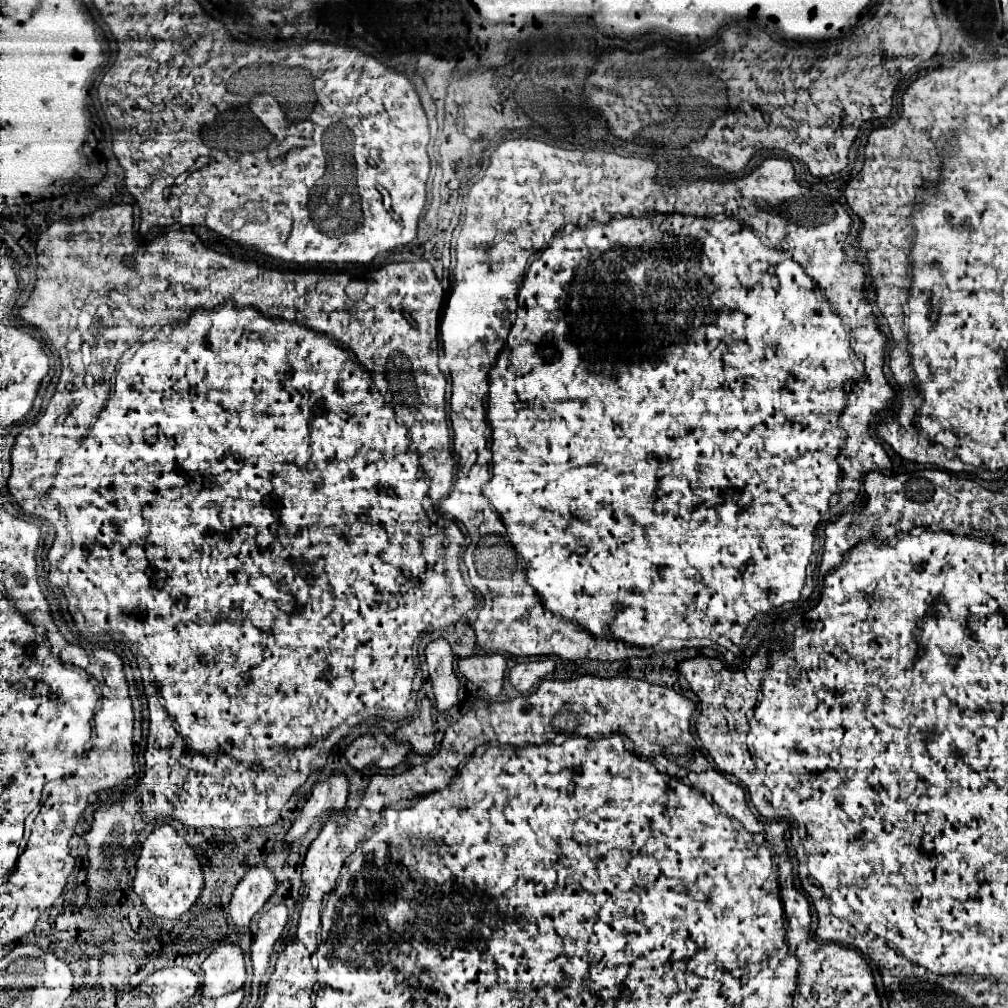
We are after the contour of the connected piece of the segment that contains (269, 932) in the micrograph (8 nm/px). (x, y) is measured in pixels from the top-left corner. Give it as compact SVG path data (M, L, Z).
M275 905L265 915L261 915L261 919L257 923L257 933L255 933L253 945L251 945L251 961L253 961L255 977L261 977L267 971L273 945L281 937L285 925L287 925L287 907L285 905Z

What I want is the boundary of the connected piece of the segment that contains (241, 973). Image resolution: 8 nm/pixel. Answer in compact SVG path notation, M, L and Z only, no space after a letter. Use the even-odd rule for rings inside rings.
M225 941L213 949L213 953L201 965L201 989L205 997L221 997L237 991L245 985L245 961L243 949L235 941Z

